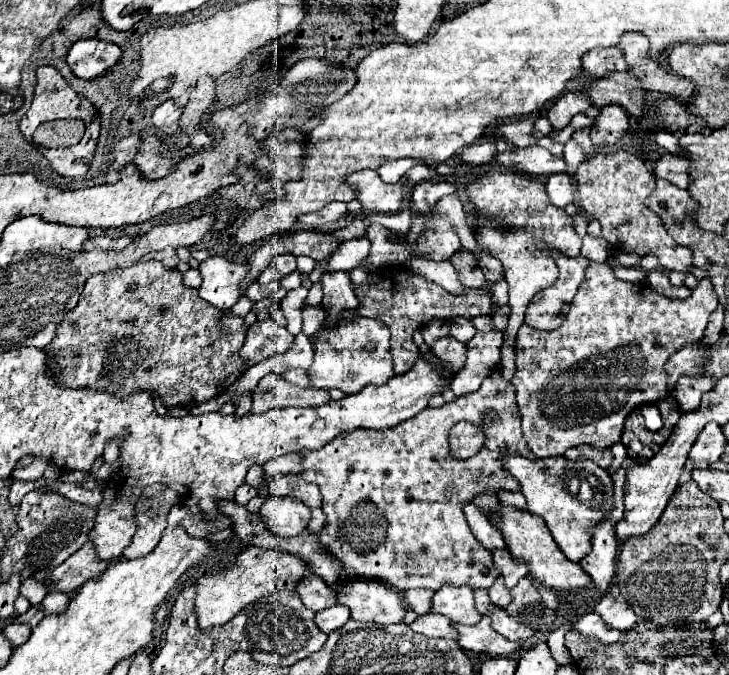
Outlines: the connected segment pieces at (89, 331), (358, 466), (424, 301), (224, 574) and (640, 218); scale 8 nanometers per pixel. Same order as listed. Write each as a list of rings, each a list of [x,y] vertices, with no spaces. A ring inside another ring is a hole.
[[[150,260],[150,262],[138,262],[138,264],[130,266],[130,268],[122,268],[122,270],[114,270],[114,272],[106,272],[106,274],[96,274],[90,280],[86,280],[86,286],[84,286],[84,290],[80,294],[80,300],[78,300],[76,308],[70,314],[66,314],[64,320],[58,324],[56,336],[46,346],[44,352],[46,352],[48,364],[56,372],[58,386],[92,388],[92,390],[102,390],[102,392],[108,392],[108,394],[114,394],[114,396],[128,396],[128,394],[132,394],[136,390],[152,390],[152,392],[156,392],[160,396],[160,400],[162,400],[162,404],[166,408],[170,408],[170,406],[190,408],[190,404],[196,406],[196,404],[202,404],[202,402],[226,392],[224,384],[226,384],[228,374],[232,374],[236,370],[242,370],[242,366],[244,366],[244,360],[240,358],[238,352],[240,352],[240,348],[244,344],[246,332],[248,332],[248,324],[244,322],[242,316],[232,314],[232,310],[212,308],[212,304],[206,304],[206,300],[202,300],[196,290],[186,288],[182,284],[182,274],[178,270],[168,270],[158,260]]]
[[[490,374],[476,392],[458,396],[440,408],[424,408],[418,416],[394,428],[342,432],[320,450],[304,450],[304,472],[298,476],[320,486],[324,498],[322,510],[328,520],[326,528],[320,532],[320,540],[330,552],[334,552],[334,556],[338,556],[338,560],[342,560],[346,574],[362,576],[366,580],[382,580],[396,592],[410,588],[438,590],[442,584],[490,588],[500,572],[494,568],[492,554],[476,540],[466,524],[462,506],[472,502],[478,492],[496,494],[498,490],[520,490],[518,480],[512,478],[500,462],[504,454],[520,454],[536,460],[520,428],[514,386],[506,382],[502,374]],[[462,420],[478,424],[478,428],[486,432],[486,446],[466,460],[448,454],[448,432]]]
[[[406,265],[394,266],[384,270],[384,276],[381,281],[376,284],[364,284],[354,288],[360,306],[356,310],[342,310],[340,318],[352,320],[352,318],[360,318],[360,316],[368,316],[368,318],[376,318],[380,322],[392,320],[396,322],[396,326],[388,326],[392,332],[392,358],[394,358],[394,368],[396,374],[406,374],[414,362],[420,358],[418,346],[412,342],[412,334],[414,330],[422,328],[426,322],[430,320],[452,320],[458,316],[464,318],[476,318],[476,316],[484,316],[484,314],[492,314],[492,298],[488,294],[488,290],[484,288],[468,288],[462,296],[454,296],[450,292],[446,292],[444,288],[440,288],[438,284],[428,282],[422,276],[410,274],[407,272]]]
[[[248,546],[236,556],[236,562],[232,566],[206,574],[198,580],[198,596],[196,596],[198,624],[202,630],[226,624],[246,604],[280,590],[294,590],[302,580],[306,580],[306,576],[310,576],[310,568],[302,558],[278,548],[264,550],[258,546]]]
[[[624,148],[612,150],[610,154],[588,156],[578,166],[576,180],[582,208],[600,222],[602,236],[614,250],[634,252],[640,256],[656,254],[664,270],[690,274],[690,268],[694,266],[690,248],[684,248],[678,242],[674,242],[672,236],[662,228],[658,216],[654,216],[654,212],[650,212],[644,206],[646,196],[656,188],[656,178],[638,156]]]

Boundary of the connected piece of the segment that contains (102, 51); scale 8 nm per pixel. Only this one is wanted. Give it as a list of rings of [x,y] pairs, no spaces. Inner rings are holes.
[[[88,38],[72,44],[66,60],[78,78],[94,80],[104,76],[110,68],[114,68],[120,62],[120,58],[122,50],[116,44],[98,38]]]

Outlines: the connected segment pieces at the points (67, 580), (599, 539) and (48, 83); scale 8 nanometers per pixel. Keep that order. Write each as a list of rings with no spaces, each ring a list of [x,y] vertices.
[[[86,544],[82,550],[72,554],[64,564],[52,568],[50,574],[50,586],[46,586],[50,592],[76,592],[84,582],[96,580],[102,576],[102,572],[110,566],[110,562],[100,560],[96,556],[94,544]]]
[[[626,458],[622,468],[612,474],[616,508],[614,508],[614,512],[610,512],[610,516],[606,520],[602,520],[602,524],[598,524],[598,528],[594,528],[594,548],[580,562],[584,572],[592,578],[592,584],[596,586],[596,590],[602,592],[602,594],[610,588],[610,584],[614,580],[614,574],[616,574],[616,552],[618,552],[616,524],[624,516],[622,484],[624,484],[624,478],[626,478],[626,468],[632,466],[632,464],[634,462],[630,458]]]
[[[40,66],[36,76],[38,84],[34,102],[20,122],[20,130],[28,142],[42,122],[58,118],[80,118],[86,124],[98,124],[98,112],[88,98],[78,96],[74,90],[54,92],[54,80],[64,80],[64,76],[56,68]]]

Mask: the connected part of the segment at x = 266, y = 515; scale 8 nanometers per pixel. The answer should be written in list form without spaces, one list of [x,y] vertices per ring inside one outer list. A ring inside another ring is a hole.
[[[270,498],[262,510],[260,516],[266,520],[268,528],[274,534],[280,534],[284,538],[298,536],[302,530],[306,530],[310,522],[310,508],[302,504],[298,498]]]

